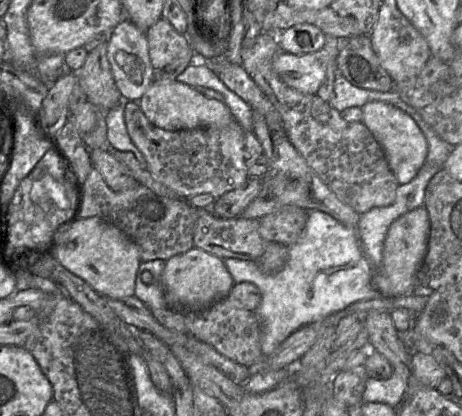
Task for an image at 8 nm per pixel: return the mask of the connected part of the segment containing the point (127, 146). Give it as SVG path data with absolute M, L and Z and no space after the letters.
M121 100L121 103L106 112L107 140L114 149L132 153L141 168L148 170L145 158L128 135L124 122L124 105L125 101Z

